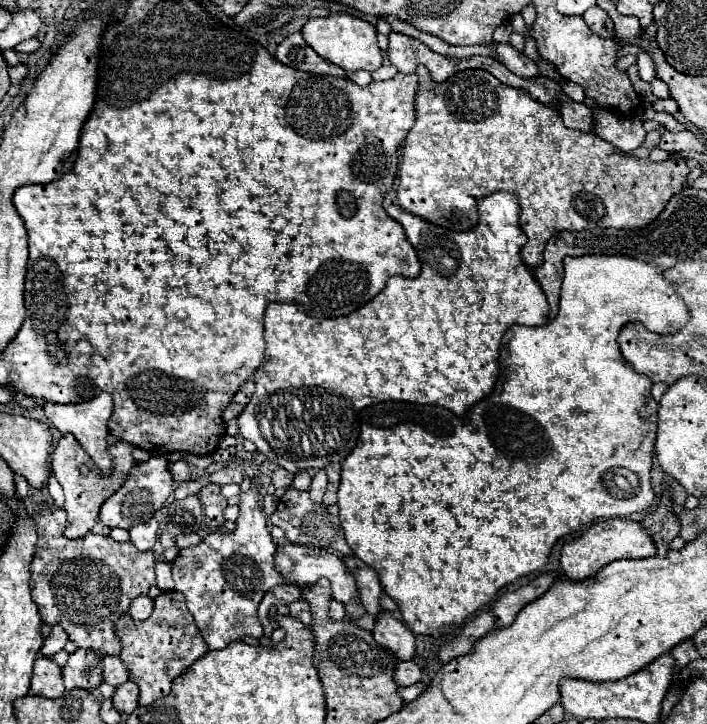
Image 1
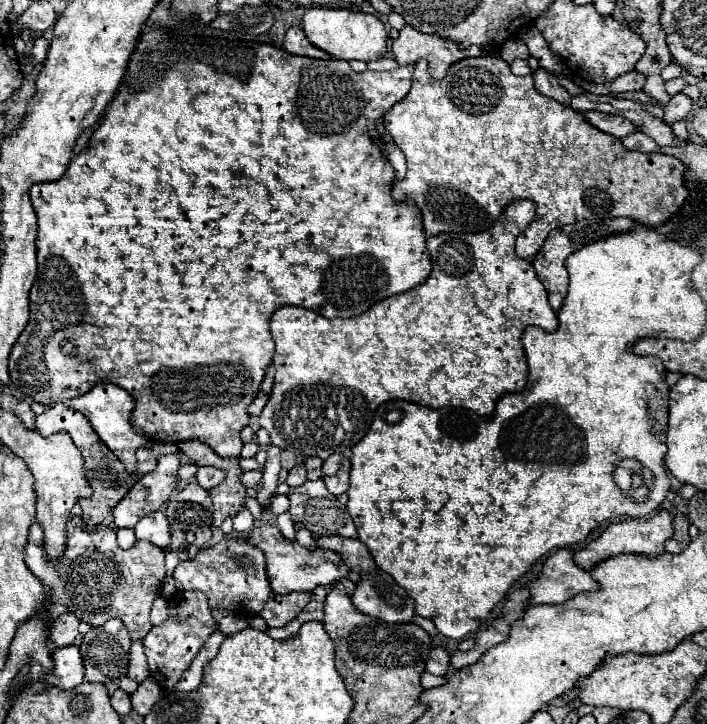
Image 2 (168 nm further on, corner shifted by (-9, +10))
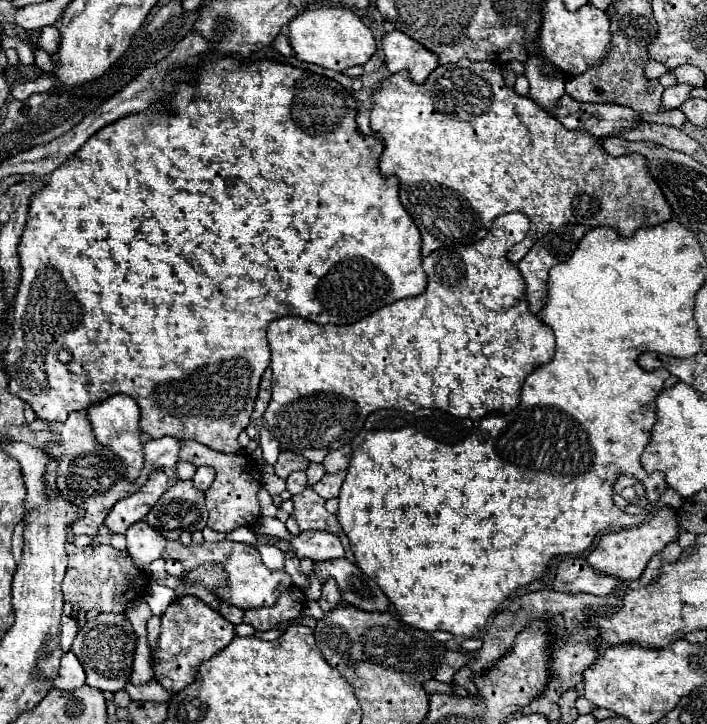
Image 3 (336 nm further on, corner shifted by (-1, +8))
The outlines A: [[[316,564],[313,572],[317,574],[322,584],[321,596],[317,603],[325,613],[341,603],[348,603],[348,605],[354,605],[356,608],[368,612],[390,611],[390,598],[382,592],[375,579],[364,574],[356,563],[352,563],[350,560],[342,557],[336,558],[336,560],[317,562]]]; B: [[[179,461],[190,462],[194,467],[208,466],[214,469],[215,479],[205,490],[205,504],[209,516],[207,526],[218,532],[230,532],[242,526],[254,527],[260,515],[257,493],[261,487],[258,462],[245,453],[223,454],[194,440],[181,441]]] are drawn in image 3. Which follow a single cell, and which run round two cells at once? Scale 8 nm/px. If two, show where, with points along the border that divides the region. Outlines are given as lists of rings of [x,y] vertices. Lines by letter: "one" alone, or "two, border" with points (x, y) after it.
A: two, border (321, 581), (330, 576), (337, 584), (343, 602)
B: one

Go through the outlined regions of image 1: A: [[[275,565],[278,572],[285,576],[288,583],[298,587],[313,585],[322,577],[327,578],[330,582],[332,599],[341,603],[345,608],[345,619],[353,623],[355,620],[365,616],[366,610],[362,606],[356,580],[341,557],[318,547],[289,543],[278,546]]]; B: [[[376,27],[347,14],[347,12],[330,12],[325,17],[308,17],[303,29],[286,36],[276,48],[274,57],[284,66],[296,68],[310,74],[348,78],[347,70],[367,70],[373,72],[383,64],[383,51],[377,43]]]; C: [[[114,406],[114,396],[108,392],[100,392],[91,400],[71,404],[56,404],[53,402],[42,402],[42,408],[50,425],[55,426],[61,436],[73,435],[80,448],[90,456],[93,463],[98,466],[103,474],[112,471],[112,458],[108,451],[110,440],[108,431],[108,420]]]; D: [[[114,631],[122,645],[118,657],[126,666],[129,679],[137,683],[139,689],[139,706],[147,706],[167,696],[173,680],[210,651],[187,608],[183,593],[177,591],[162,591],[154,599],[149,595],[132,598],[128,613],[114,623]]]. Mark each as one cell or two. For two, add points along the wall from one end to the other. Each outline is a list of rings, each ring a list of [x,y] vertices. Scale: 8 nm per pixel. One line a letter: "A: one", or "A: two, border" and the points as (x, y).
A: one
B: two, border (300, 33), (322, 57), (335, 63), (345, 71)
C: one
D: two, border (154, 599), (152, 610), (145, 619), (135, 620), (128, 612)

